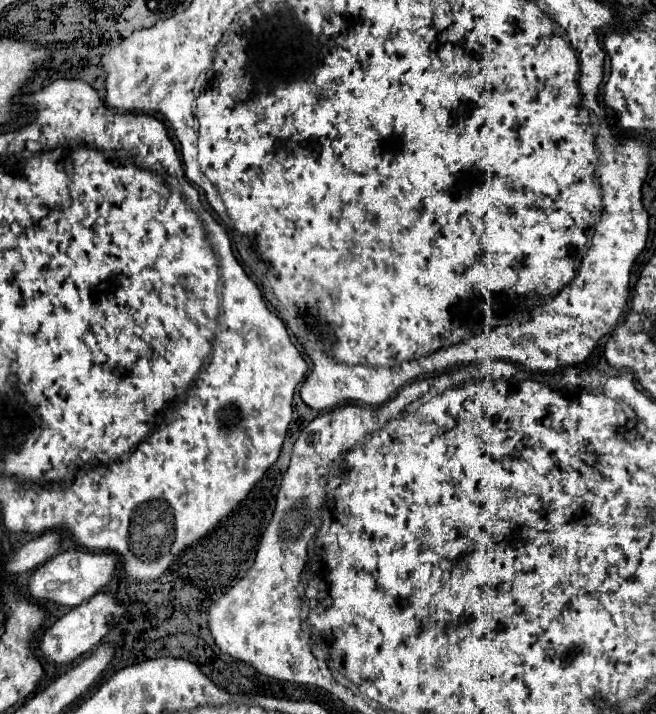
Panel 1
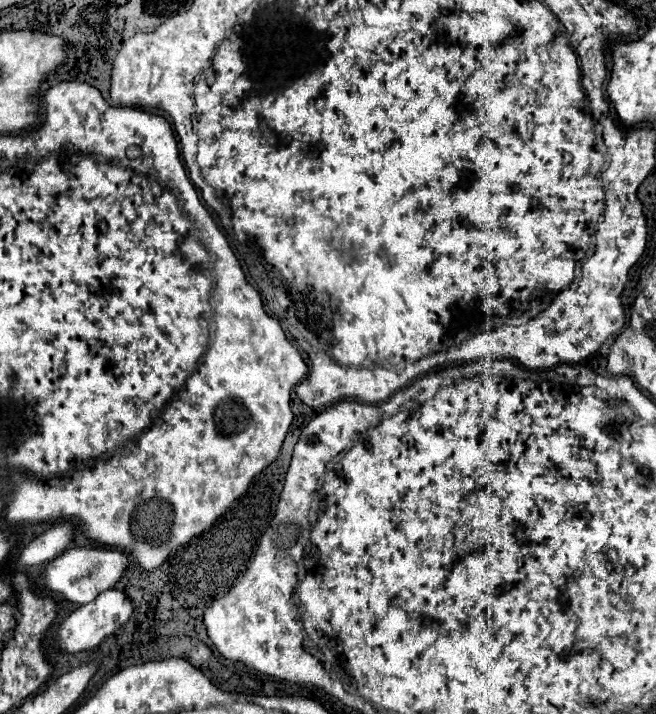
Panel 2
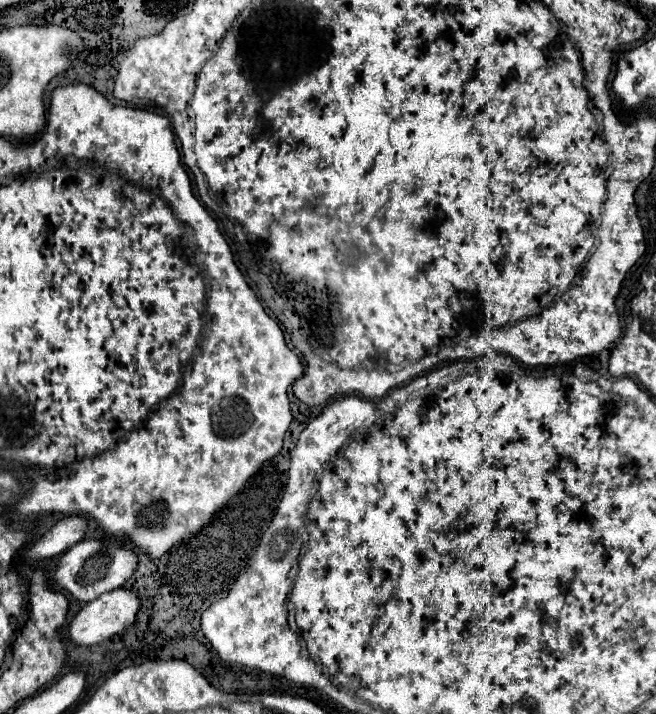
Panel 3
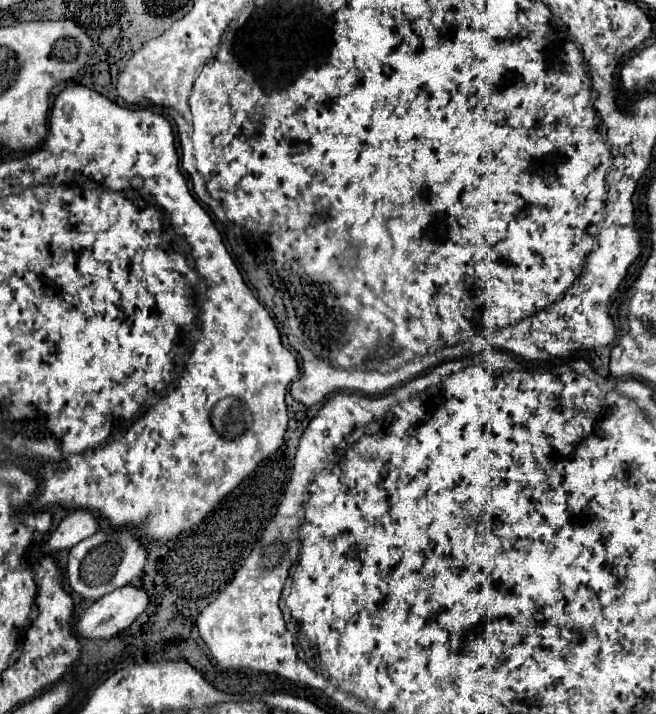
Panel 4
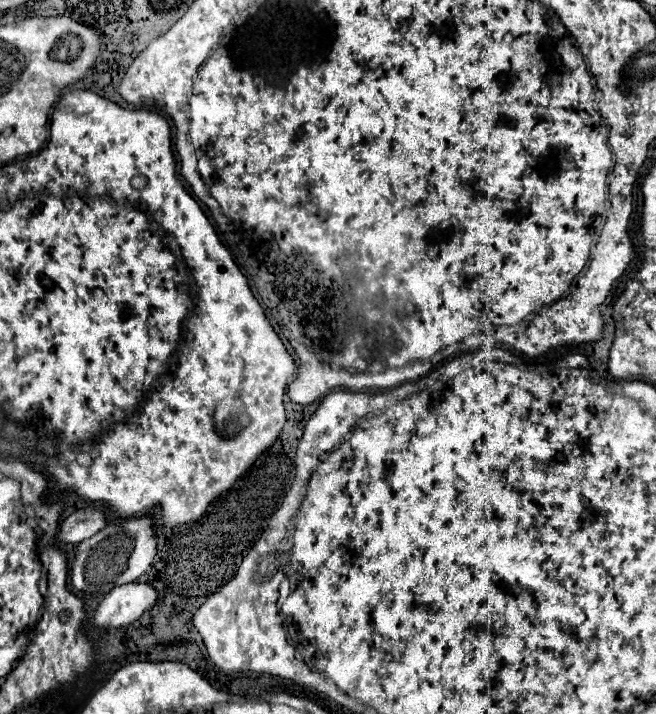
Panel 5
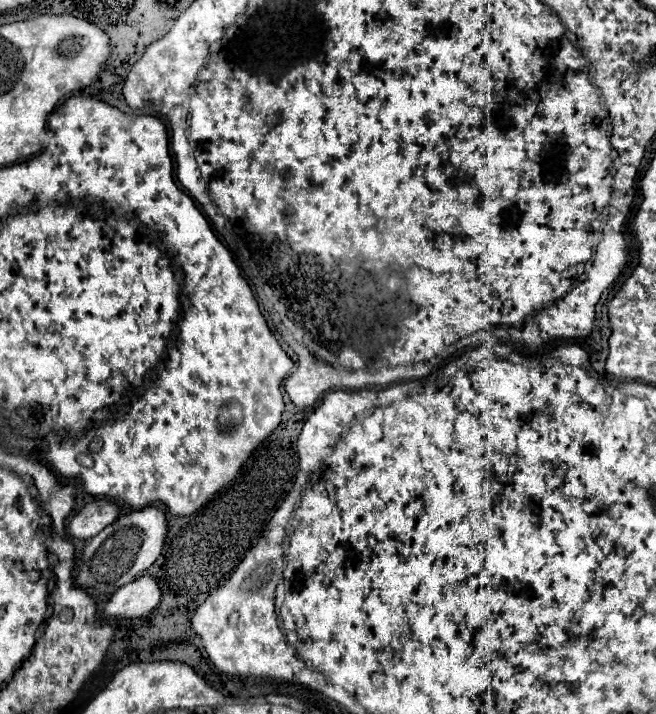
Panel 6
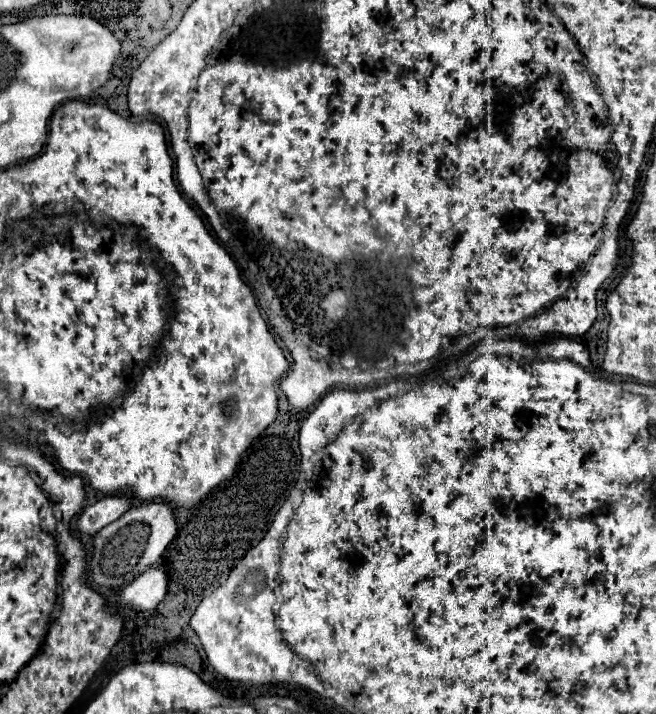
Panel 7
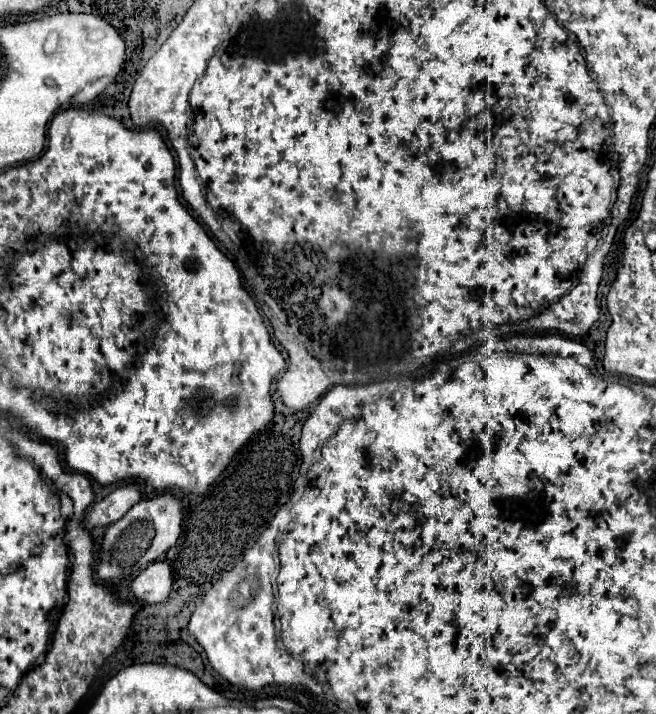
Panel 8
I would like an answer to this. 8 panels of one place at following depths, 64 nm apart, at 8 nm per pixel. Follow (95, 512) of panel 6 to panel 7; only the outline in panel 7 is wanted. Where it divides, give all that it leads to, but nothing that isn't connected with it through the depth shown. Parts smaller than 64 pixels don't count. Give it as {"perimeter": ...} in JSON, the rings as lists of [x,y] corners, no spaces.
{"perimeter":[[[110,496],[110,498],[98,500],[96,504],[88,506],[80,514],[80,518],[76,522],[76,530],[80,534],[96,534],[104,526],[118,520],[126,510],[130,510],[130,506],[132,506],[130,496]]]}

